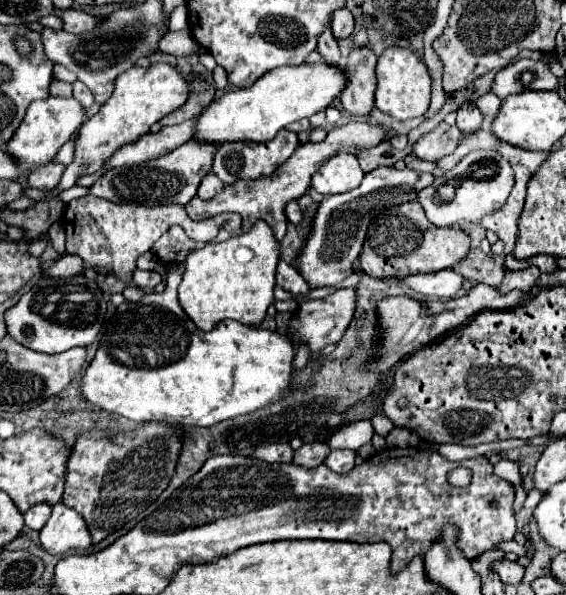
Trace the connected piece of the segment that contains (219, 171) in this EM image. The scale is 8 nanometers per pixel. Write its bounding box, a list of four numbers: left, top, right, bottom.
[213,129,299,185]

